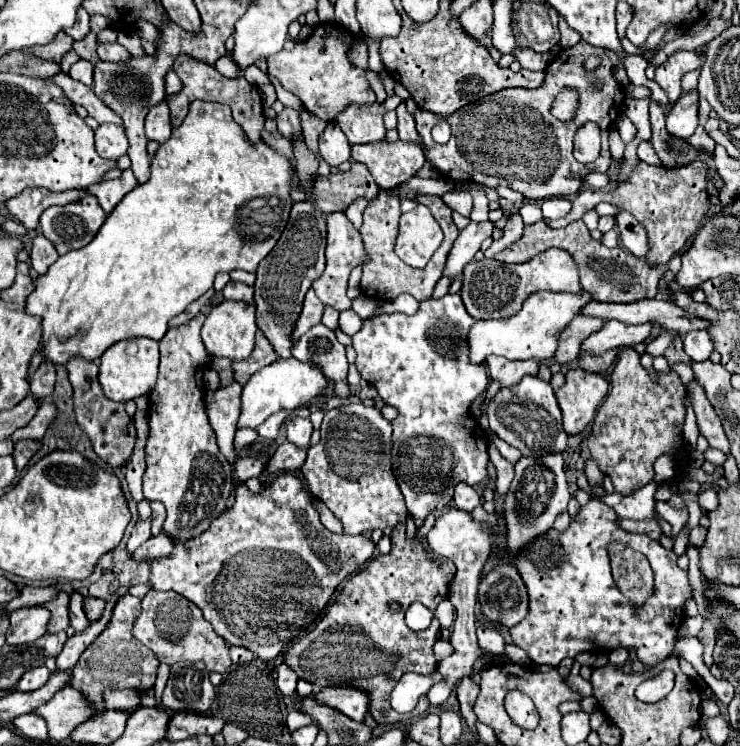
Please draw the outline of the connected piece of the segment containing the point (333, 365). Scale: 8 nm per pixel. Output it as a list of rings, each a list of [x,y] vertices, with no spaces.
[[[318,323],[308,333],[304,333],[292,349],[292,357],[300,361],[308,361],[320,365],[324,375],[336,383],[336,397],[348,397],[350,387],[346,383],[348,361],[344,353],[344,345],[338,343],[332,329]]]

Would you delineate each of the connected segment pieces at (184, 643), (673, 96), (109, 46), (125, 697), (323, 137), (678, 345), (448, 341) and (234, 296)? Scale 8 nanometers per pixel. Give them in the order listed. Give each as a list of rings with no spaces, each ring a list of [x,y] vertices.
[[[148,591],[142,601],[142,613],[132,625],[132,635],[142,645],[152,649],[160,663],[178,661],[204,661],[208,671],[224,673],[232,661],[228,655],[226,641],[216,635],[212,625],[202,617],[202,611],[188,599],[176,595],[174,591]]]
[[[676,51],[674,55],[670,55],[666,63],[662,63],[656,69],[656,83],[666,91],[670,101],[676,103],[678,97],[682,95],[680,79],[688,71],[698,69],[702,63],[704,63],[704,57],[698,51]]]
[[[98,41],[98,57],[104,61],[126,61],[130,59],[130,53],[124,51],[120,43],[102,43]]]
[[[106,689],[102,693],[104,697],[104,707],[106,709],[122,709],[122,711],[132,711],[140,705],[140,695],[130,689]]]
[[[328,123],[318,137],[318,153],[330,167],[340,167],[350,159],[350,143],[338,123]]]
[[[680,335],[672,339],[672,343],[668,345],[668,349],[664,351],[664,357],[666,357],[666,361],[668,361],[670,365],[672,365],[672,363],[678,363],[678,361],[690,363],[690,359],[686,357],[686,353],[684,353],[684,349],[682,349],[682,337],[680,337]]]
[[[448,293],[440,299],[422,301],[414,315],[392,313],[366,319],[362,329],[352,335],[352,345],[356,349],[354,365],[360,377],[378,389],[386,405],[398,409],[398,417],[392,421],[392,471],[406,499],[406,507],[416,519],[426,519],[436,511],[440,513],[452,501],[458,483],[478,485],[488,475],[488,439],[482,439],[482,429],[476,419],[468,415],[468,405],[488,387],[486,367],[470,363],[468,357],[468,331],[472,323],[474,319],[464,309],[460,293]]]
[[[230,281],[222,289],[222,295],[224,295],[224,299],[232,299],[232,301],[246,301],[246,303],[254,301],[254,289],[248,287],[246,283],[234,283],[234,281]]]

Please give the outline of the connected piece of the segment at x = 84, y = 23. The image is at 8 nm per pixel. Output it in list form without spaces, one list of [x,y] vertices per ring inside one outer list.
[[[80,7],[80,11],[78,11],[78,19],[76,19],[76,23],[66,31],[74,41],[78,41],[78,39],[84,39],[88,33],[90,33],[90,25],[88,25],[88,21],[90,21],[90,15]]]

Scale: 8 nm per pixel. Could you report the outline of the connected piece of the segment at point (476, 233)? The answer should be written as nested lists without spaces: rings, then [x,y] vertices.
[[[470,221],[456,237],[452,251],[448,253],[448,263],[444,267],[444,275],[448,277],[458,277],[462,273],[462,269],[466,267],[466,263],[470,263],[474,259],[474,255],[478,253],[482,241],[486,237],[490,237],[494,231],[494,225],[490,221],[484,223],[474,223]]]

